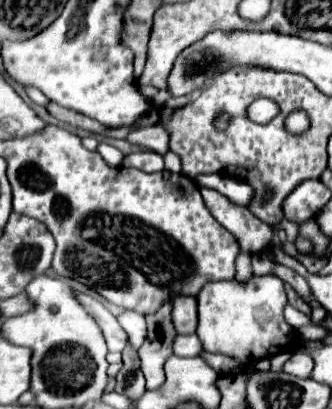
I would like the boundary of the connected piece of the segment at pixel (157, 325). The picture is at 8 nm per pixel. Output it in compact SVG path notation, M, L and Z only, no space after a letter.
M162 303L152 315L146 315L146 323L148 337L138 353L146 389L156 389L164 385L164 363L174 353L172 345L178 335L172 325L172 303Z

